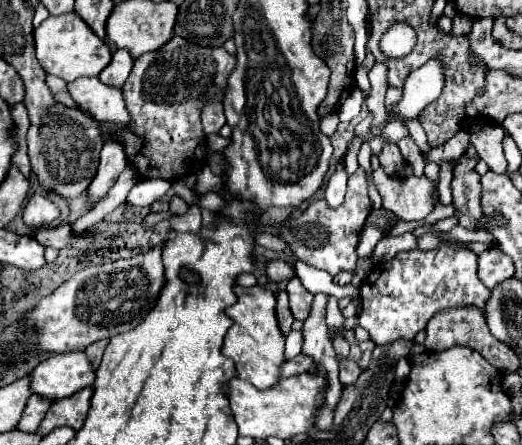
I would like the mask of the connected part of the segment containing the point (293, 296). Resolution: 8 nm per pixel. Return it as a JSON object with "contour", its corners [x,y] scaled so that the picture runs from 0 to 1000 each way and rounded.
{"contour":[[[561,622],[550,640],[550,658],[554,658],[554,685],[557,685],[557,703],[565,717],[584,721],[596,708],[596,685],[600,685],[600,663],[577,640],[577,631],[569,622]]]}

